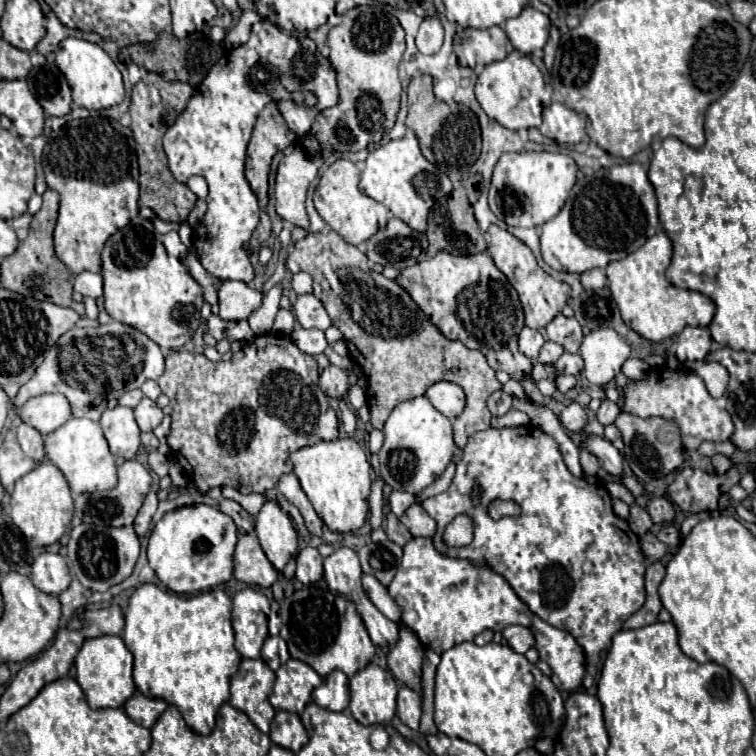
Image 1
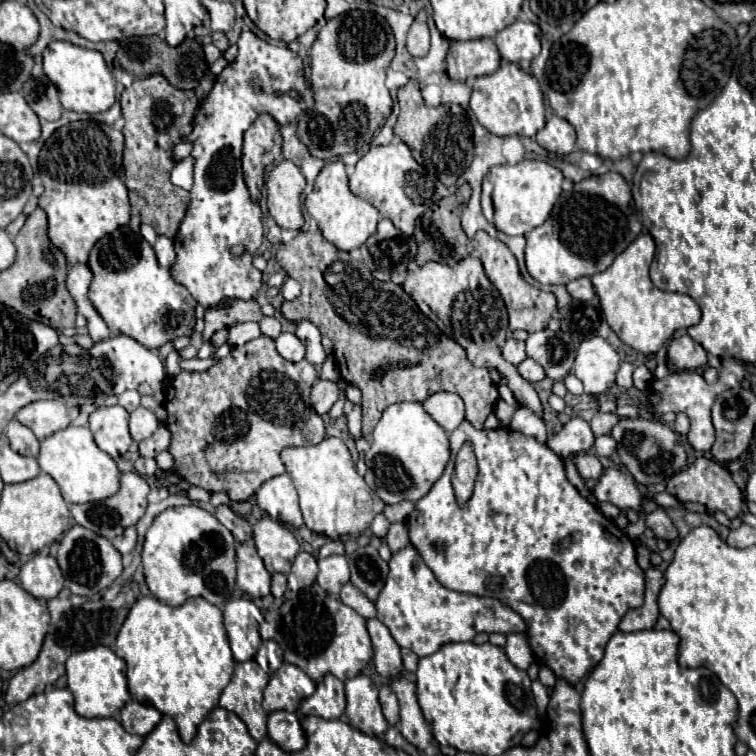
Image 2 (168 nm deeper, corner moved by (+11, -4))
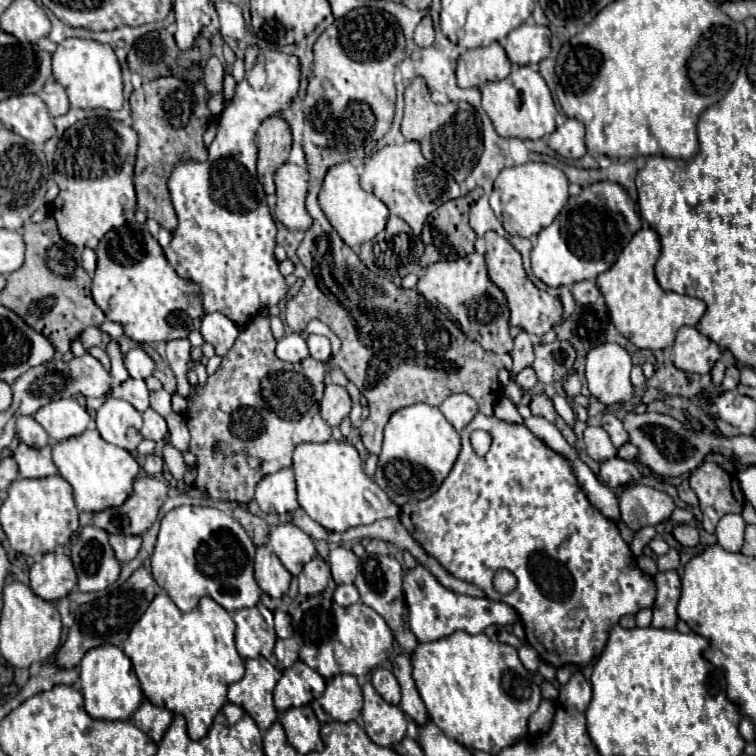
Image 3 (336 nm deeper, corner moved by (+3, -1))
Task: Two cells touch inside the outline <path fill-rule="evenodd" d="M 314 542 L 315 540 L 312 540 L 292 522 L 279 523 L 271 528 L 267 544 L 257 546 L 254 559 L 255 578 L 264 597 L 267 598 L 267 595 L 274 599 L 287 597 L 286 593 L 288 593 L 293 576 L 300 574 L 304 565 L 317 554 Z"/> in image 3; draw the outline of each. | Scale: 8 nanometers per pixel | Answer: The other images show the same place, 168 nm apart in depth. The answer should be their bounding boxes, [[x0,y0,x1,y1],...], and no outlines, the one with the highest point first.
[[267,522,317,576],[254,544,292,598]]

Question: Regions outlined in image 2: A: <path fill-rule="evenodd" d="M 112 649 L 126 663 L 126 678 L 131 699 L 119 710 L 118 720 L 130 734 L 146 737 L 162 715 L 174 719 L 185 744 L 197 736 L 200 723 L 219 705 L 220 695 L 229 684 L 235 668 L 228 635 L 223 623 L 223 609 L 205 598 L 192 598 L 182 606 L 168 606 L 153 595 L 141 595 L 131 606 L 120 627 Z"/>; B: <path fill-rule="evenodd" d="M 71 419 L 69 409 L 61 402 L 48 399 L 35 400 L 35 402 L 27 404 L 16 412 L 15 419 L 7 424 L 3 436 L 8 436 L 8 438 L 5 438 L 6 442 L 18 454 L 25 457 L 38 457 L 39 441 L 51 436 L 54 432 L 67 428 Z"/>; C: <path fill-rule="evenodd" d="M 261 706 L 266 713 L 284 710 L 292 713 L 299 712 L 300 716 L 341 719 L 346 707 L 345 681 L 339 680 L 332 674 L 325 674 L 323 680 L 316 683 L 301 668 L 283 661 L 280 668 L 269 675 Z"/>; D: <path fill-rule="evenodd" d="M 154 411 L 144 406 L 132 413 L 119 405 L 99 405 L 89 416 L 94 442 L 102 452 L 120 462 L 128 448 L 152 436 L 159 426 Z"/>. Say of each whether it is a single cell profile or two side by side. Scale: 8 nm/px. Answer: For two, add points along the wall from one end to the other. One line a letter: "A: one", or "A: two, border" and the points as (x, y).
A: two, border (131, 699), (135, 698), (141, 703), (151, 705), (163, 714)
B: two, border (14, 419), (25, 425), (39, 440)
C: two, border (316, 683), (314, 690), (299, 705), (298, 711)
D: two, border (129, 413), (128, 430), (134, 443)

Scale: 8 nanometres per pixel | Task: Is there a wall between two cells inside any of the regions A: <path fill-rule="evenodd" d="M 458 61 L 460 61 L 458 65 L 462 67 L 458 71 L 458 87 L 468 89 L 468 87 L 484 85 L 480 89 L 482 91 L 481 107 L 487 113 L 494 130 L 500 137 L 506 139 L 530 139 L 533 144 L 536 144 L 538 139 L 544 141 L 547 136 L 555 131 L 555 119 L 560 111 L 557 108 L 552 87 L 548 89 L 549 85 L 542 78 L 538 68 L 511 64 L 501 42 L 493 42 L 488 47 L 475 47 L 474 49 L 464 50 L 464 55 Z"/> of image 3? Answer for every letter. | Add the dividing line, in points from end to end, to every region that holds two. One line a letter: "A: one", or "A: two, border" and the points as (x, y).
A: two, border (513, 64), (505, 77), (499, 80), (487, 81), (484, 85)

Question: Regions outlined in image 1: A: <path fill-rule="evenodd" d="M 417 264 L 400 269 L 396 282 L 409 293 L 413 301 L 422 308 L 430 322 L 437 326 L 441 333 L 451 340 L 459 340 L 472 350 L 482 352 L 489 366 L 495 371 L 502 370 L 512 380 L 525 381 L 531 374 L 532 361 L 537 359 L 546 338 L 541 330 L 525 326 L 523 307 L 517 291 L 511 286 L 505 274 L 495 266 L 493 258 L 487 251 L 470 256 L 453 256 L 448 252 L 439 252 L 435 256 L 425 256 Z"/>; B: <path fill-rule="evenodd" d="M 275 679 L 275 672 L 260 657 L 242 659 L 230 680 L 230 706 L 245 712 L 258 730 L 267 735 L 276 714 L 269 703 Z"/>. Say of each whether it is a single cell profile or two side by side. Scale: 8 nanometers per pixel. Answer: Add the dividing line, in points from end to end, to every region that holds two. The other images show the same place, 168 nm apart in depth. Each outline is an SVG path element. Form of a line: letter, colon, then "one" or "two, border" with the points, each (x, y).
A: two, border (524, 325), (517, 337), (517, 347), (531, 361)
B: one

